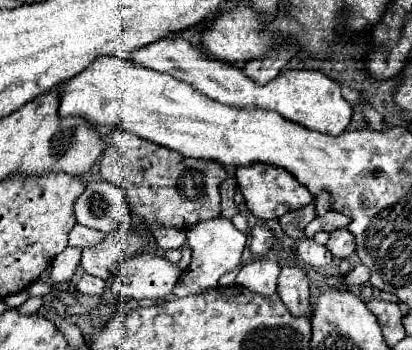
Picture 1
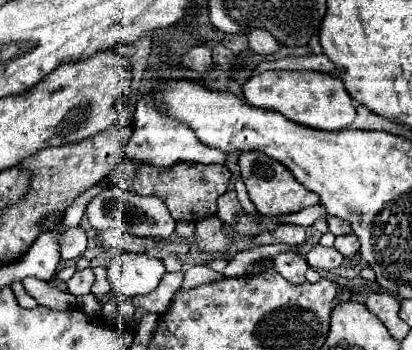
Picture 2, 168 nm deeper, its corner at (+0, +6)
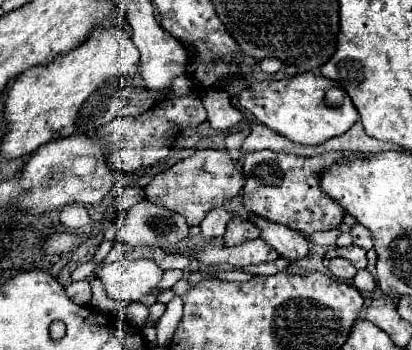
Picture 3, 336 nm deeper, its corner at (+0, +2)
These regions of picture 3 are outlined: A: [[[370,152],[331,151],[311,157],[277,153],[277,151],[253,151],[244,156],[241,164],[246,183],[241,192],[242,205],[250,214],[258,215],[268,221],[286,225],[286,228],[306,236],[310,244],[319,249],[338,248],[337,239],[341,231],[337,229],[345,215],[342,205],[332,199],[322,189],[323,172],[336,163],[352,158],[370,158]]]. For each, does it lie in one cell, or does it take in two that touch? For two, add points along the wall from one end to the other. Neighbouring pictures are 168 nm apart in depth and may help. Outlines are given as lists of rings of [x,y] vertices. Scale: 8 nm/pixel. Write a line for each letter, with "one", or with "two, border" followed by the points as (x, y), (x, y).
A: two, border (336, 229), (318, 231), (306, 237)

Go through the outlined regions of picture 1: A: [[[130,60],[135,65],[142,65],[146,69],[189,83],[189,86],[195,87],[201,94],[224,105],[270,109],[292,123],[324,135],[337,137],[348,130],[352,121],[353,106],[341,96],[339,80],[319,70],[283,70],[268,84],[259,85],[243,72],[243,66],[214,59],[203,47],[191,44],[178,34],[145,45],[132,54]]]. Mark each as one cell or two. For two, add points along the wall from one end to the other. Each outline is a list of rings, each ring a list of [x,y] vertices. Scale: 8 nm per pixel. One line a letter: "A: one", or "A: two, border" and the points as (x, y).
A: one

